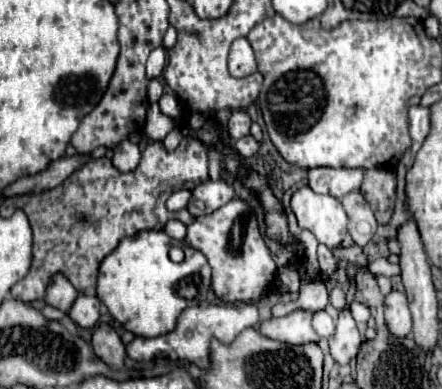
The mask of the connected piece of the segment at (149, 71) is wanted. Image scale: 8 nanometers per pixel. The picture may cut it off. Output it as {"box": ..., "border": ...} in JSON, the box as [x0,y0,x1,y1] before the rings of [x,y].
{"box":[146,46,167,78],"border":[[[159,46],[151,51],[146,63],[146,75],[149,78],[157,78],[163,73],[167,63],[167,51],[163,50],[163,46]]]}

